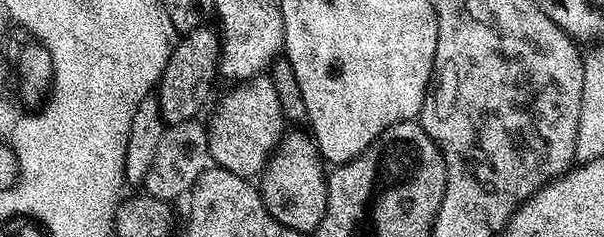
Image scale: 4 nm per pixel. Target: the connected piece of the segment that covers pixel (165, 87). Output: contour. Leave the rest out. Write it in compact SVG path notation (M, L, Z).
M204 24L193 32L182 35L172 47L169 64L157 87L159 111L166 125L192 121L199 116L207 97L211 94L211 81L219 73L219 35L210 25Z

